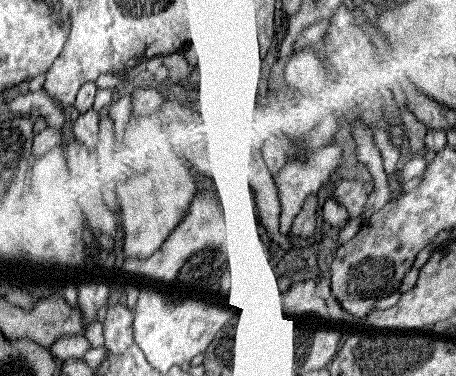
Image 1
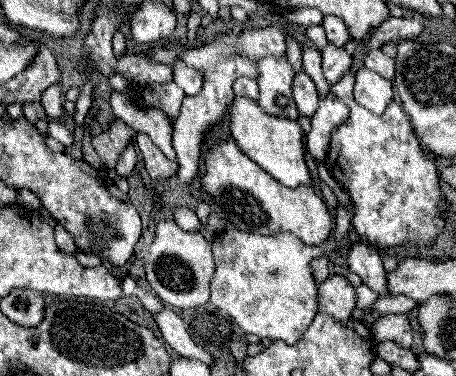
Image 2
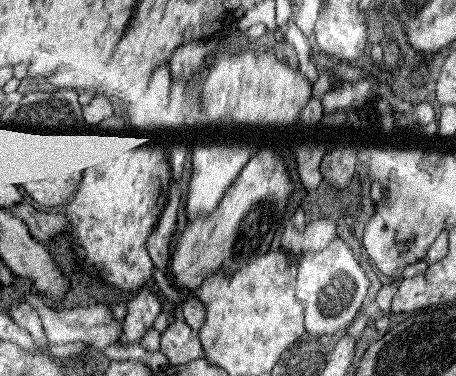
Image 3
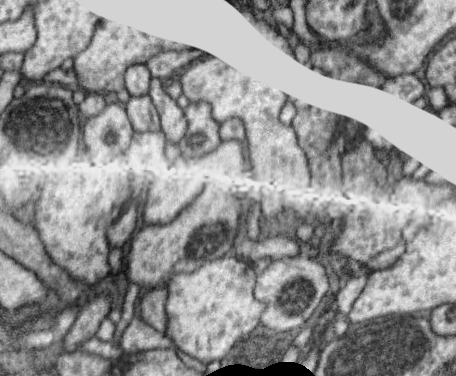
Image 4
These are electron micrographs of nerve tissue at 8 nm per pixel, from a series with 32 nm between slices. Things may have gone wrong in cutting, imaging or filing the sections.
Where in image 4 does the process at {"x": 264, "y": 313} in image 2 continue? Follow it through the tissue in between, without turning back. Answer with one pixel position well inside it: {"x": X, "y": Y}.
{"x": 207, "y": 312}

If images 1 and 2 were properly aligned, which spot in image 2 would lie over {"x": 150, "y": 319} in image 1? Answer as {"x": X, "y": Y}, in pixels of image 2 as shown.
{"x": 301, "y": 292}

